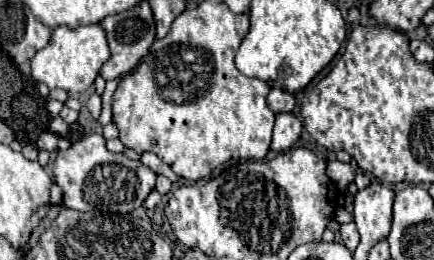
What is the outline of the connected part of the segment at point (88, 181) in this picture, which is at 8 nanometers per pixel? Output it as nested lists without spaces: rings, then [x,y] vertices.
[[[103,134],[83,136],[67,150],[59,150],[53,166],[55,184],[63,190],[63,204],[79,212],[119,212],[127,214],[139,208],[155,188],[155,172],[139,160],[129,160],[125,154],[113,154],[105,146]]]

